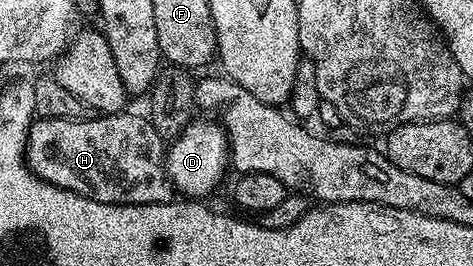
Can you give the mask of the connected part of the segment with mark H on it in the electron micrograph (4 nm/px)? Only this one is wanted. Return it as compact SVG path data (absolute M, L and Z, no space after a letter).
M145 114L98 115L81 119L35 118L26 142L26 162L36 177L48 181L65 191L88 197L108 205L148 205L168 203L176 192L166 176L164 140L158 135Z

